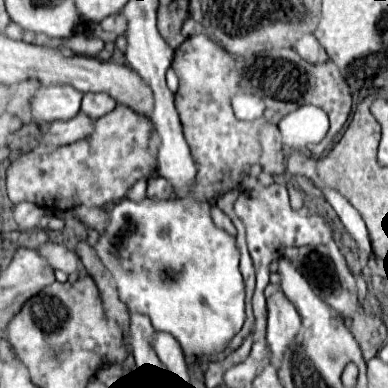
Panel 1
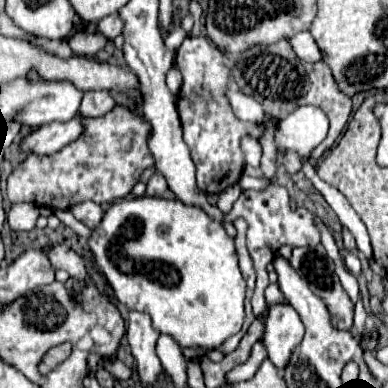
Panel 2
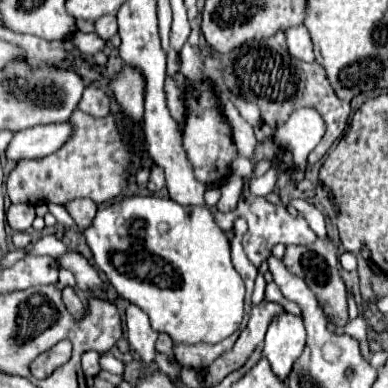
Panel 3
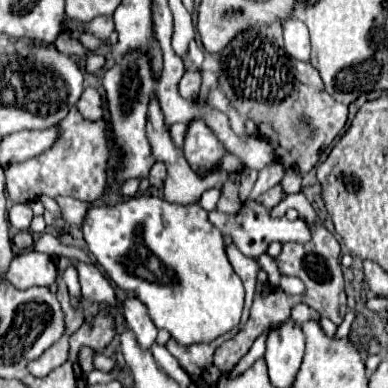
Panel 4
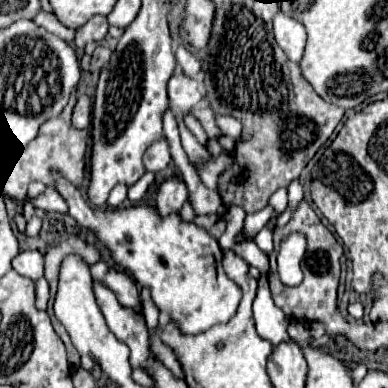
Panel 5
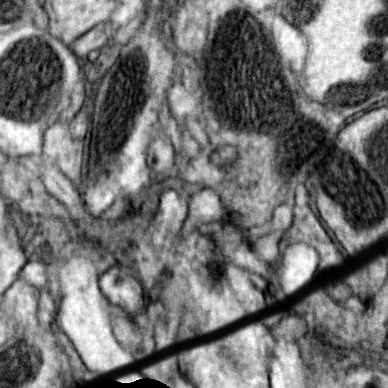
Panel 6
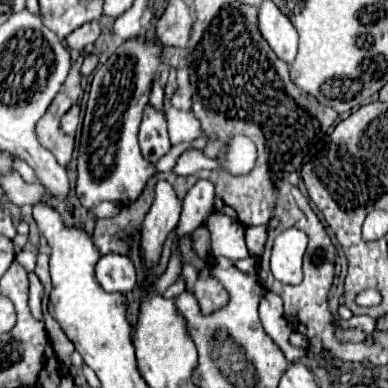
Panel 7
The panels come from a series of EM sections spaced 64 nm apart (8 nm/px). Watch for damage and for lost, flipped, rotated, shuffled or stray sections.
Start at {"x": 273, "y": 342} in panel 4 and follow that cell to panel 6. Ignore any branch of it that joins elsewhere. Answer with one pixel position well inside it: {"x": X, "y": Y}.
{"x": 289, "y": 375}

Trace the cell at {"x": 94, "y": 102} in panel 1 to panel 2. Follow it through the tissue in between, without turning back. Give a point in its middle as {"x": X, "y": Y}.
{"x": 95, "y": 104}

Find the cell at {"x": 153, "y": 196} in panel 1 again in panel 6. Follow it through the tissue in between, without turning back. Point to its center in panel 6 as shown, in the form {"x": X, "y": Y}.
{"x": 161, "y": 156}

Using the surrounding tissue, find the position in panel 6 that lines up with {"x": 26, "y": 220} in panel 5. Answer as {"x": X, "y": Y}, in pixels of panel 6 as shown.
{"x": 32, "y": 230}

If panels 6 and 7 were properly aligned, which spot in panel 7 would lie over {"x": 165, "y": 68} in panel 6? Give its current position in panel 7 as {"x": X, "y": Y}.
{"x": 161, "y": 61}

